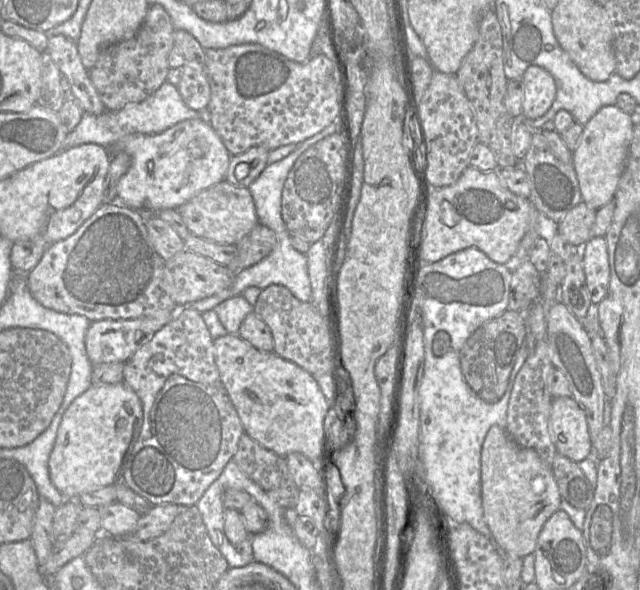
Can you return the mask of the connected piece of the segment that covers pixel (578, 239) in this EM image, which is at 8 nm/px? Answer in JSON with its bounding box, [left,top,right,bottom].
[558,202,596,247]

